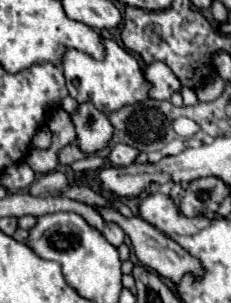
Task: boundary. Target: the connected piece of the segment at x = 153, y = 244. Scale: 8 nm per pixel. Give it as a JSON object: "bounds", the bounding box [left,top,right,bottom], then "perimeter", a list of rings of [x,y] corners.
{"bounds":[98,208,204,284],"perimeter":[[[98,208],[98,212],[102,214],[102,218],[106,222],[116,222],[118,226],[122,226],[122,230],[130,236],[132,246],[134,246],[134,254],[138,256],[138,260],[142,264],[146,264],[148,268],[152,268],[154,272],[158,272],[162,278],[180,284],[180,280],[184,278],[184,274],[192,274],[194,278],[202,278],[204,276],[204,266],[200,264],[198,258],[194,258],[188,250],[184,250],[178,242],[174,242],[172,238],[168,238],[166,234],[162,234],[160,230],[156,230],[152,224],[140,220],[140,218],[124,218],[120,212],[110,210],[110,208]]]}

